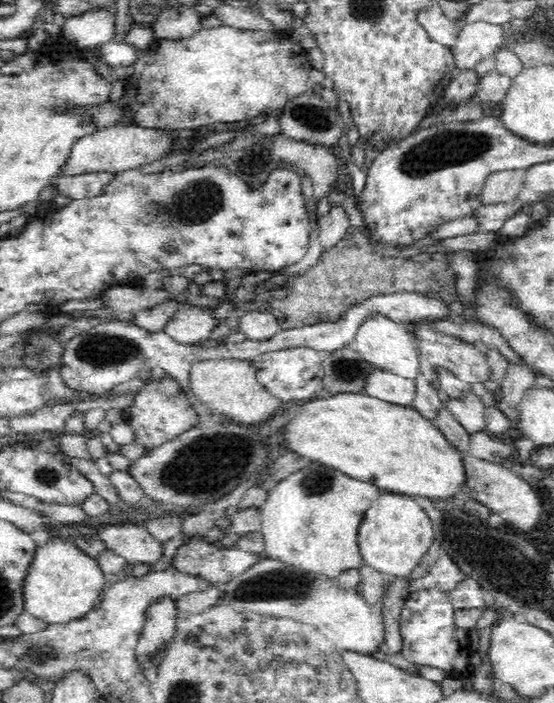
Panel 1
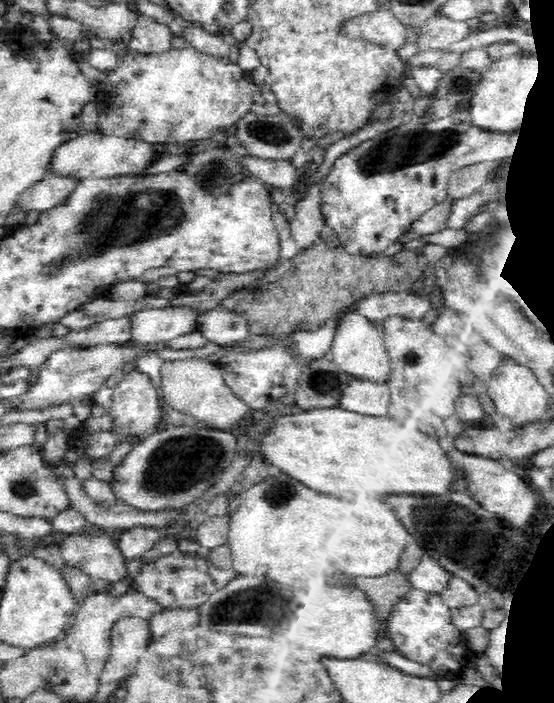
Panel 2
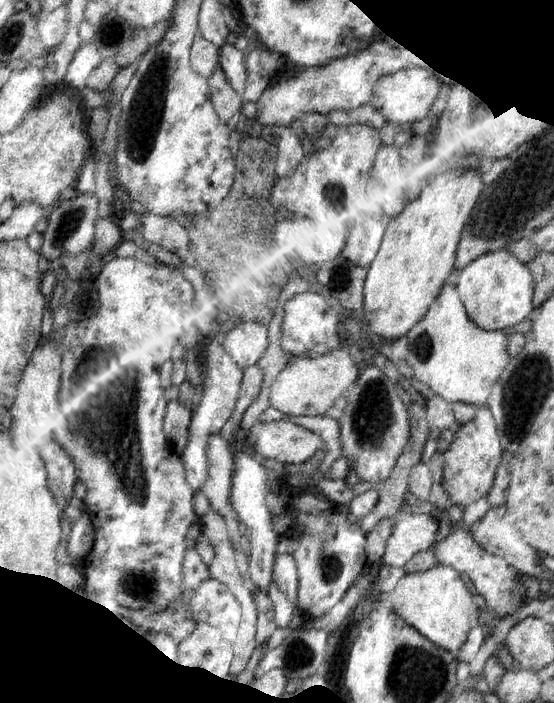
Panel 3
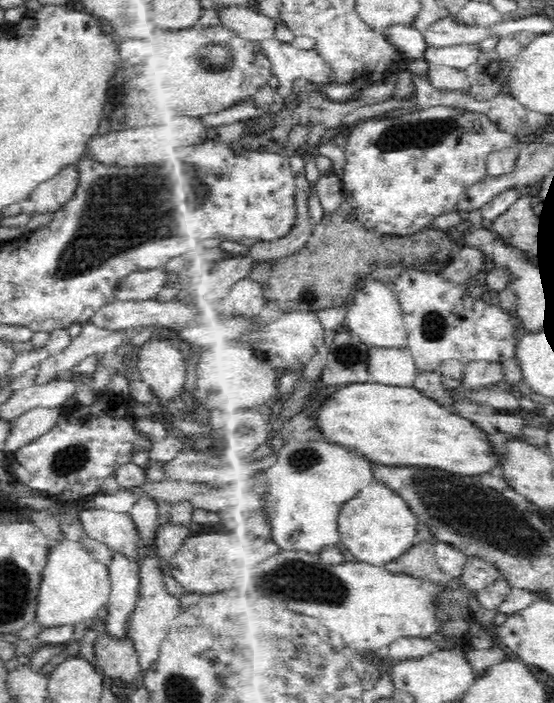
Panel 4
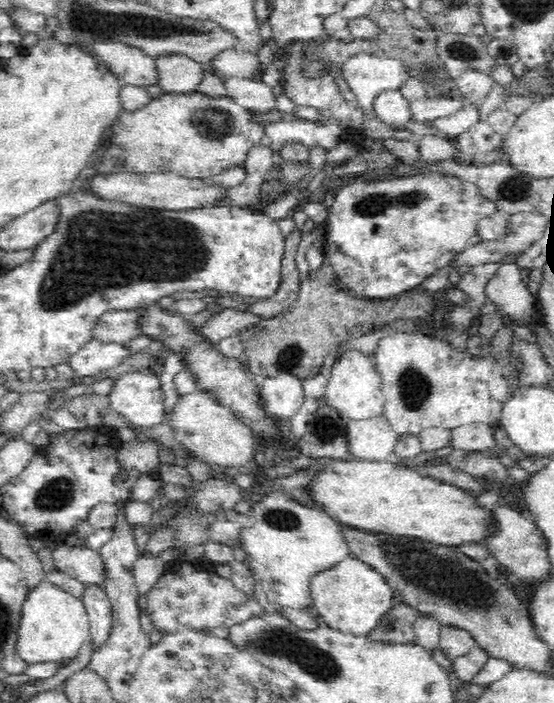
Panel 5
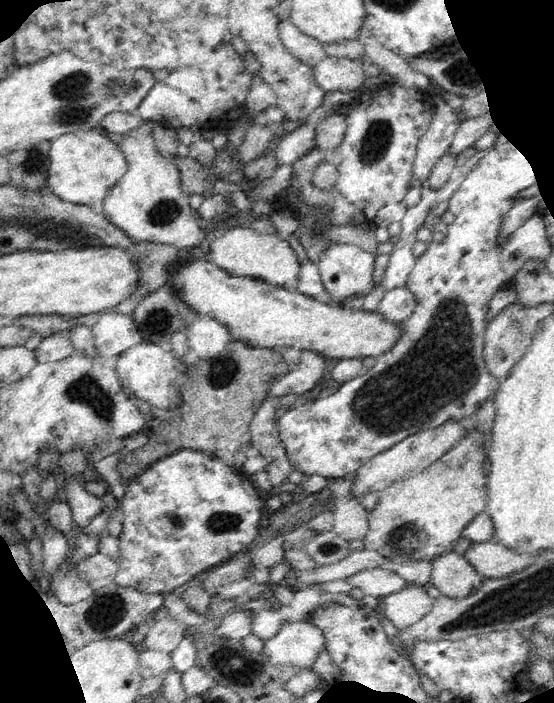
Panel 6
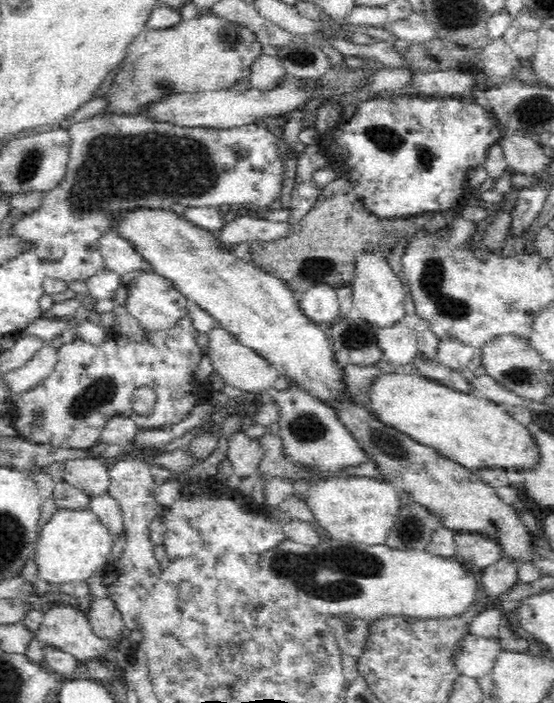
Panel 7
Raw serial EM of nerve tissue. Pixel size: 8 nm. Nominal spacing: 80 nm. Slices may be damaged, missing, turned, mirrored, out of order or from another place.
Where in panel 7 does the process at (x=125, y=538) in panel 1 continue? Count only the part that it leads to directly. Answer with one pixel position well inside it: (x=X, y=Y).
(x=91, y=476)

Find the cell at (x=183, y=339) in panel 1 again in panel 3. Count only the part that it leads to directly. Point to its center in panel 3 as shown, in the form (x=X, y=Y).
(x=223, y=378)

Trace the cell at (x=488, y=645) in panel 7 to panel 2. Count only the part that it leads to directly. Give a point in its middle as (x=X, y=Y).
(x=386, y=697)

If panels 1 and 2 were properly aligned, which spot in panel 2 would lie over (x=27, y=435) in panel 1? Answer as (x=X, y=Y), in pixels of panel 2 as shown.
(x=4, y=450)

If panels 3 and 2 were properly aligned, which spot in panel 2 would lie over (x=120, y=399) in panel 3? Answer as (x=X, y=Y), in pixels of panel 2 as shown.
(x=125, y=235)

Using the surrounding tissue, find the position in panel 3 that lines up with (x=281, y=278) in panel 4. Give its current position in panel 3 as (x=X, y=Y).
(x=238, y=302)

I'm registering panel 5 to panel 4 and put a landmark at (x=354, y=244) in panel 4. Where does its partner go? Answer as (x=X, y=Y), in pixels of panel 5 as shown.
(x=336, y=307)

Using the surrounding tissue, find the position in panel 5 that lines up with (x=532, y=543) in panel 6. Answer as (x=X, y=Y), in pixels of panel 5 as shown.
(x=96, y=65)

